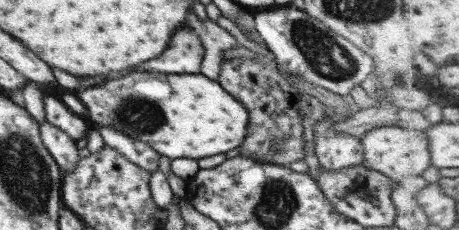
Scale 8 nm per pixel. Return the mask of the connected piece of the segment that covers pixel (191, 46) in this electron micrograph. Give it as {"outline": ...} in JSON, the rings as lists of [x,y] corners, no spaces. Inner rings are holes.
{"outline":[[[189,28],[177,30],[169,40],[167,50],[157,56],[153,62],[143,62],[133,70],[149,70],[149,72],[165,72],[165,74],[197,74],[204,48],[199,44],[197,36]]]}

